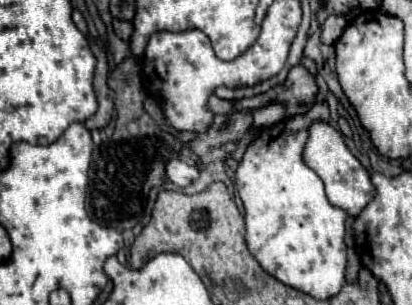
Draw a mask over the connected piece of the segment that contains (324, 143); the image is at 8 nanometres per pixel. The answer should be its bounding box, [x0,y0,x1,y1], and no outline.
[303,121,375,217]

